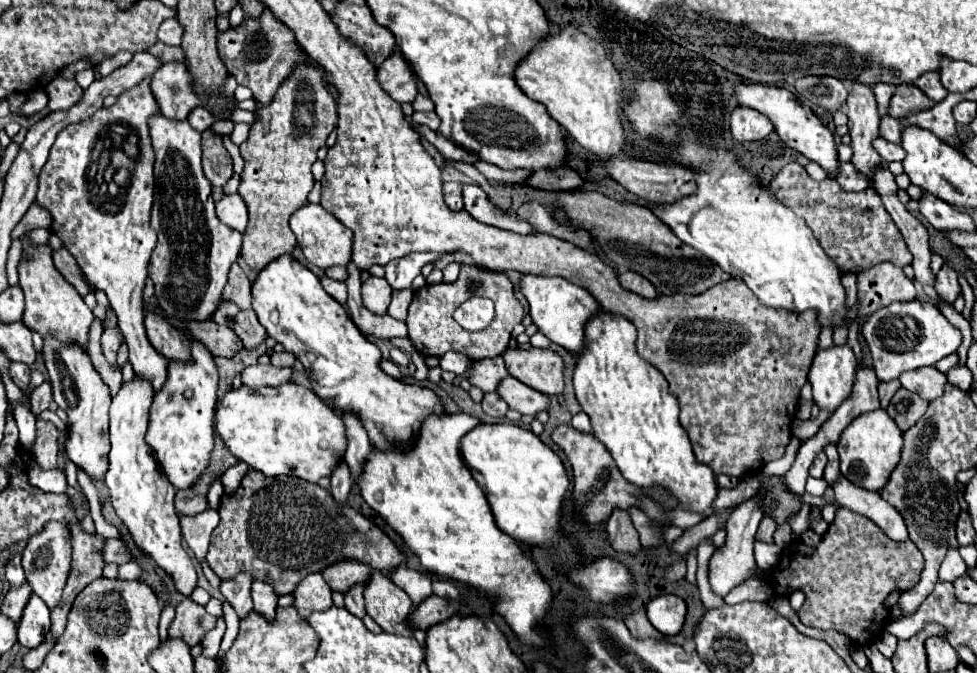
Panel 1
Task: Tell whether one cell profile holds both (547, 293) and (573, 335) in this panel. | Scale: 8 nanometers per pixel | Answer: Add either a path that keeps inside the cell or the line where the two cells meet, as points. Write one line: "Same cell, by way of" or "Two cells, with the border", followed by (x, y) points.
Same cell, by way of (570, 335)

